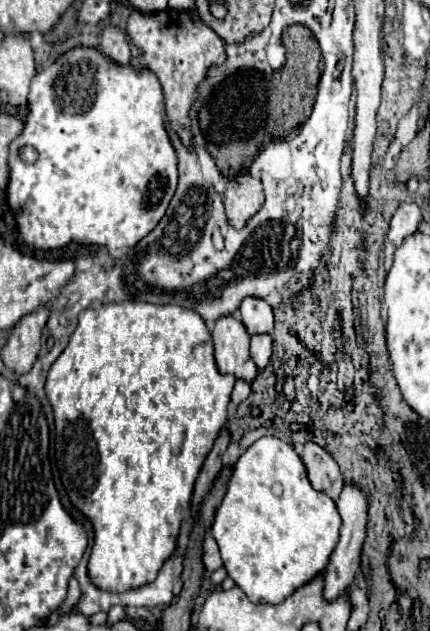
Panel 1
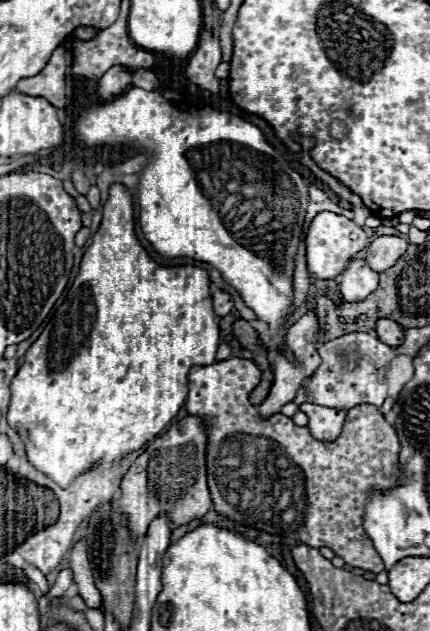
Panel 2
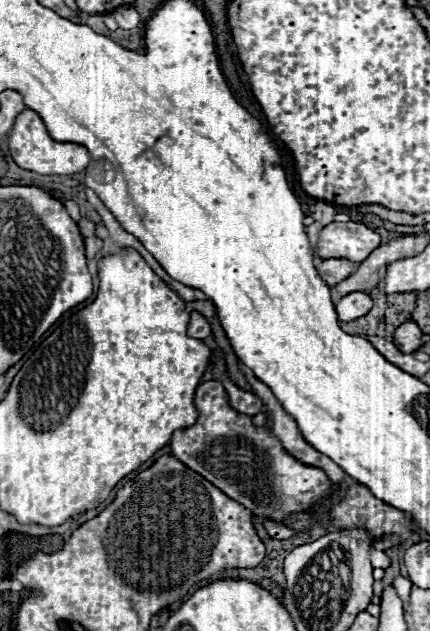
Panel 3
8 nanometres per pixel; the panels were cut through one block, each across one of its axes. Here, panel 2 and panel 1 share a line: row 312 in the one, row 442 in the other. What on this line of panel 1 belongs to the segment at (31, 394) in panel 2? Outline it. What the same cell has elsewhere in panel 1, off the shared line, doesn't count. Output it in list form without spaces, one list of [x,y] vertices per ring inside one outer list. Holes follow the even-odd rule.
[[[136,302],[102,304],[98,308],[88,308],[80,314],[80,322],[74,334],[70,336],[68,346],[62,350],[62,354],[56,358],[56,362],[52,364],[48,372],[44,390],[54,410],[54,432],[56,432],[54,456],[56,456],[60,476],[62,476],[62,486],[72,506],[76,506],[94,526],[94,546],[92,546],[90,560],[88,560],[88,578],[100,590],[126,592],[126,590],[134,590],[134,588],[150,584],[158,576],[162,564],[172,556],[176,548],[180,526],[190,508],[194,480],[198,478],[198,472],[208,452],[212,450],[214,440],[218,438],[222,426],[226,424],[228,402],[230,402],[232,386],[236,382],[234,376],[218,372],[216,362],[214,362],[214,348],[202,348],[202,344],[208,340],[210,340],[210,332],[204,320],[200,320],[196,312],[188,312],[186,308],[176,308],[174,304],[156,306],[156,304],[136,304]]]

